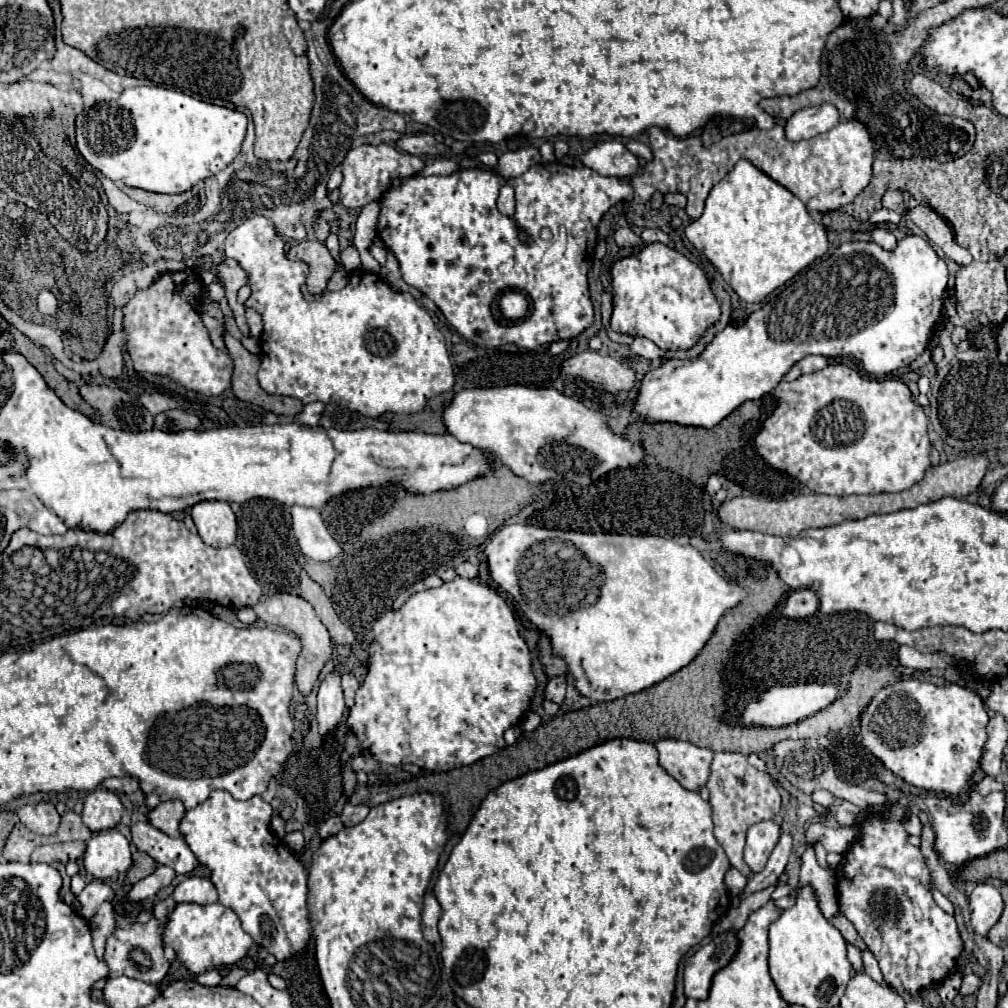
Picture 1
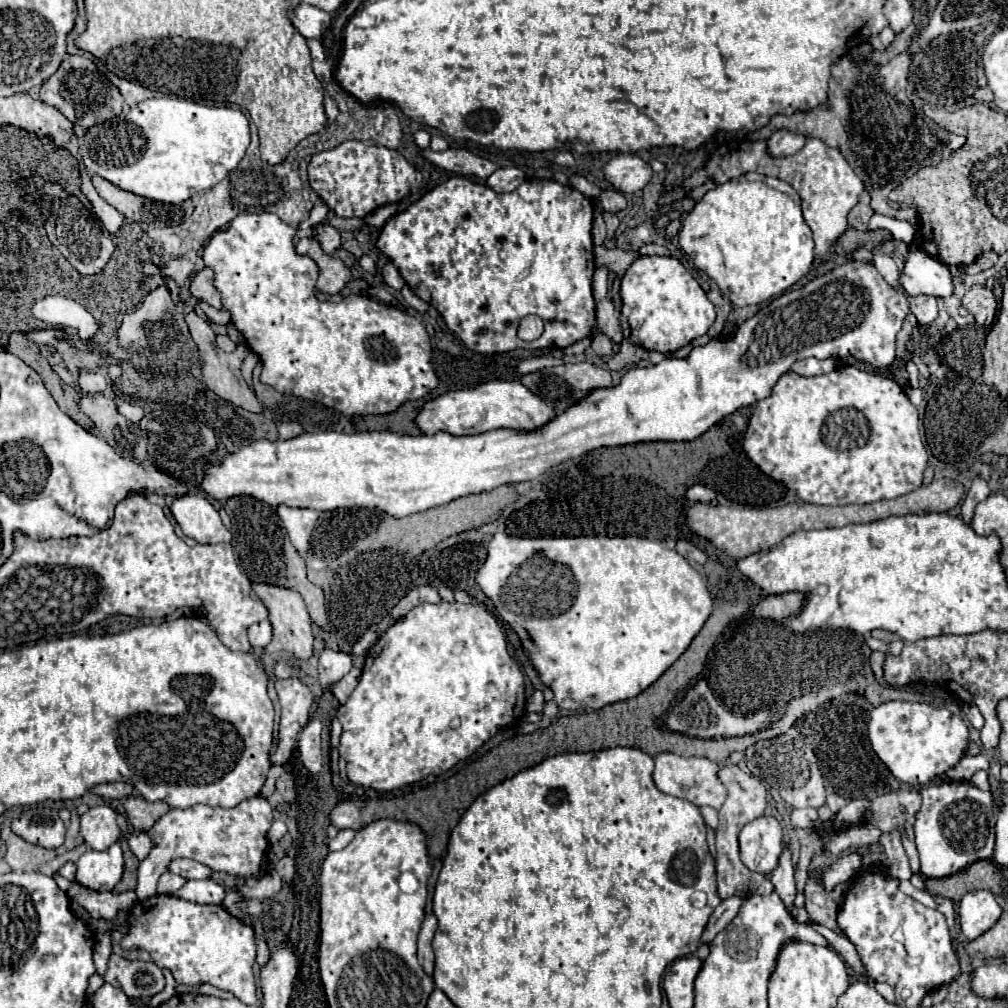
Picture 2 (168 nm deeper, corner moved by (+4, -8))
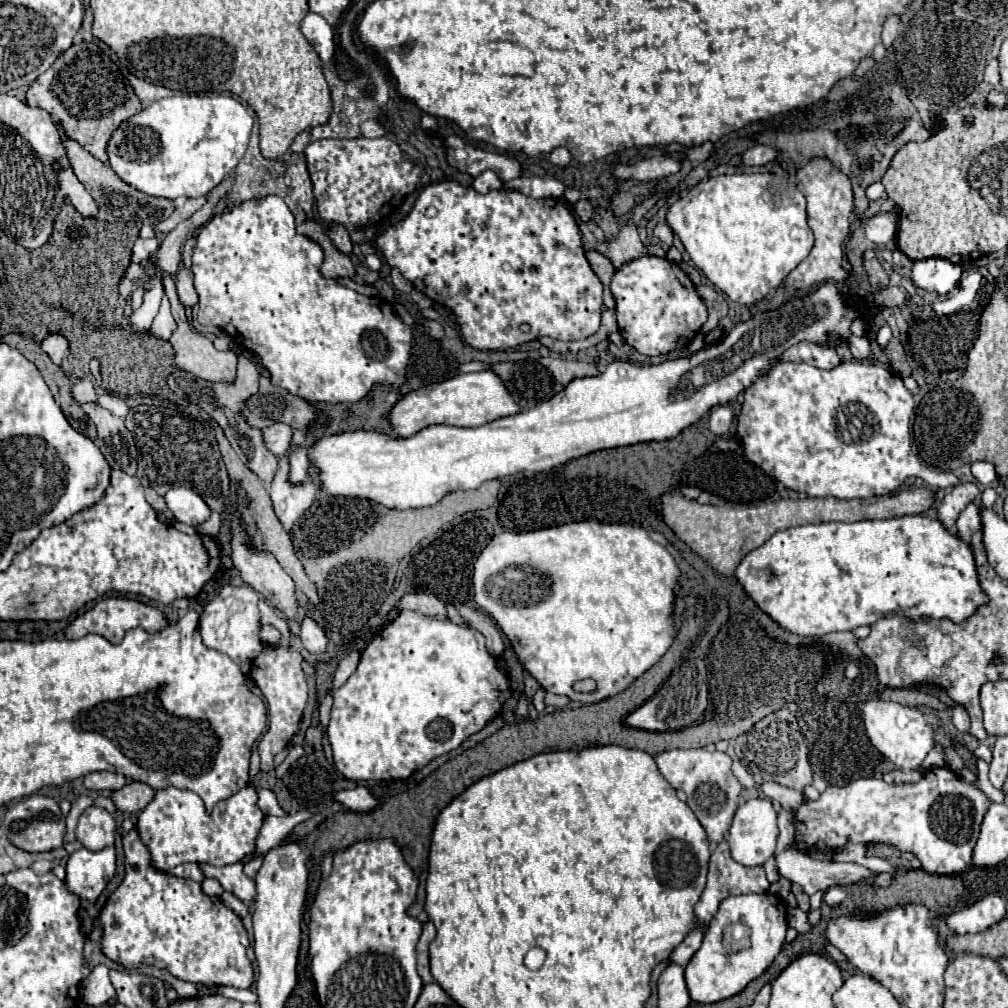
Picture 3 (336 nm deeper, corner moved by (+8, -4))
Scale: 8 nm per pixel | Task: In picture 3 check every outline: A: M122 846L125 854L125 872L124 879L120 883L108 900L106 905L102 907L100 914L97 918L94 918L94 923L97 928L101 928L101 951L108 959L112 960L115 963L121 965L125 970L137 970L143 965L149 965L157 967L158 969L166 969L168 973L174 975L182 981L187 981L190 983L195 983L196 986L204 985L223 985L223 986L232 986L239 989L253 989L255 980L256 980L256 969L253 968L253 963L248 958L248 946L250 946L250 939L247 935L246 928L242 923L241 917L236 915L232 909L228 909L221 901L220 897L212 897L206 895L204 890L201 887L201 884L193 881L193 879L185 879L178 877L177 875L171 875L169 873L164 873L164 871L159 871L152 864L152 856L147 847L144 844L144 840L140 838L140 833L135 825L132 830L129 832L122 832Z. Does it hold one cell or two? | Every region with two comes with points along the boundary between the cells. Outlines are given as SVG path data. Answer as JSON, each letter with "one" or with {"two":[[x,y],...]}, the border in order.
{"A":"one"}

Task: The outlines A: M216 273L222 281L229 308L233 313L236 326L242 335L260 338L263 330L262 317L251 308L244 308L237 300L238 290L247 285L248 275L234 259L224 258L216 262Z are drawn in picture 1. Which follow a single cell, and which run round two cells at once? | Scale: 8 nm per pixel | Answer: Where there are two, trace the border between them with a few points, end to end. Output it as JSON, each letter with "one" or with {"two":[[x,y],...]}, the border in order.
{"A":{"two":[[245,308],[244,315],[249,335]]}}

